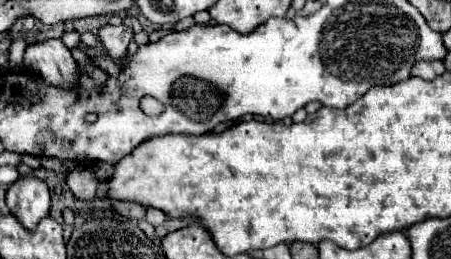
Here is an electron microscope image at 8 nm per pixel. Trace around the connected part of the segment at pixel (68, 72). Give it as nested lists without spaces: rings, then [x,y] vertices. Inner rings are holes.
[[[45,39],[27,45],[23,63],[27,69],[37,71],[43,79],[63,89],[75,87],[79,79],[77,63],[61,39]]]

